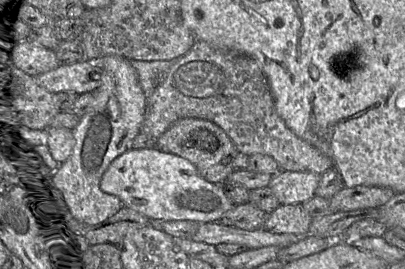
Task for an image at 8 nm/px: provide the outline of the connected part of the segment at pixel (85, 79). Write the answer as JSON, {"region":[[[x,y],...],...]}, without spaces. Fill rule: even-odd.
{"region":[[[89,61],[59,66],[34,75],[39,83],[50,90],[72,91],[76,94],[91,93],[101,84],[101,69],[93,66]]]}

